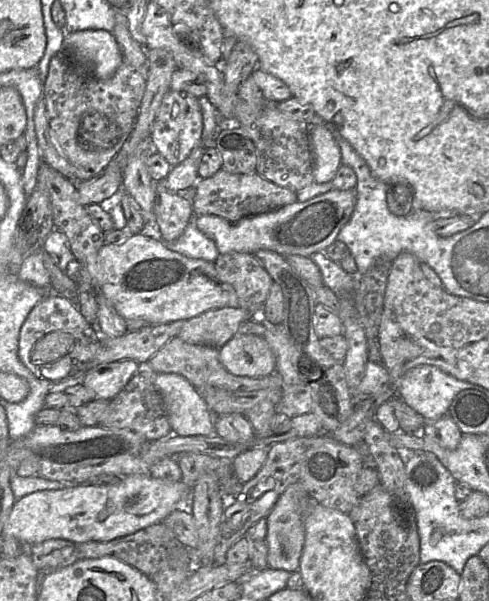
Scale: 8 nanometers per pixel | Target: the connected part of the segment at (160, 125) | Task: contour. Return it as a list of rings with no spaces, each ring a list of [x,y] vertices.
[[[168,90],[157,111],[151,134],[151,147],[175,167],[186,160],[201,143],[203,116],[198,98],[185,93]]]

